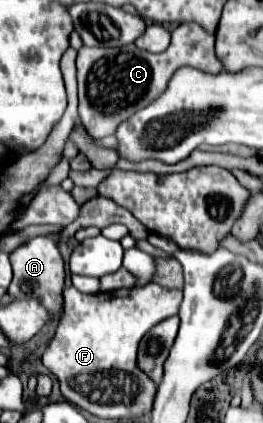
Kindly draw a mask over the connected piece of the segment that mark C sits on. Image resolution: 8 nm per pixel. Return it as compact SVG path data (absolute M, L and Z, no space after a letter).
M181 23L171 33L171 45L163 53L147 53L135 45L107 49L81 47L77 55L79 83L79 117L85 131L93 139L115 135L119 123L127 121L135 111L153 103L165 89L173 73L181 67L195 67L205 73L221 73L213 51L215 35L199 23Z

